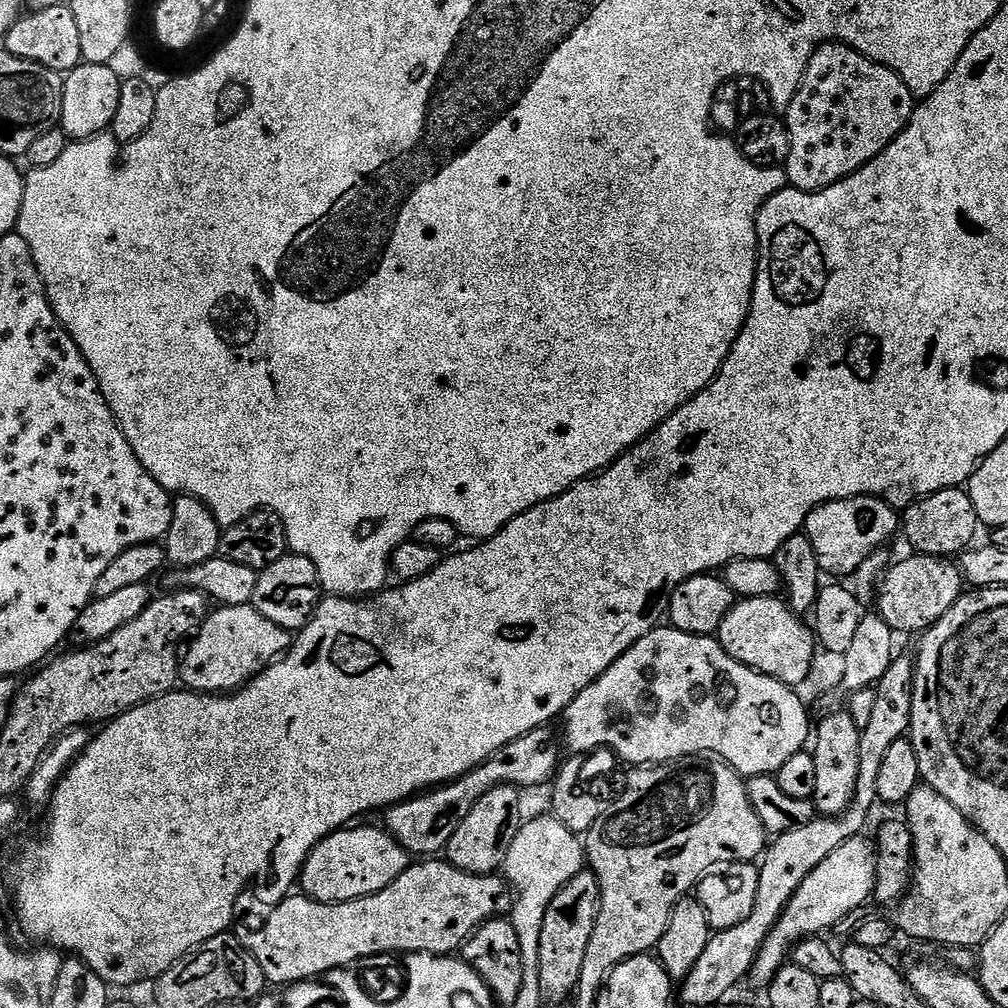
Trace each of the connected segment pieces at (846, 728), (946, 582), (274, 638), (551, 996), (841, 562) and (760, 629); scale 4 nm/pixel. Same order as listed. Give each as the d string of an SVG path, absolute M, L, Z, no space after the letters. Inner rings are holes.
M847 710L840 712L832 712L829 716L824 716L820 720L820 725L814 728L814 744L816 740L816 748L813 747L812 753L815 758L815 771L817 775L817 783L814 785L813 804L817 813L823 816L839 816L848 808L855 792L856 778L858 776L858 750L861 729L854 726L854 718L850 718Z
M909 555L909 560L900 560L884 576L880 584L880 607L878 613L896 634L916 632L923 634L937 624L953 608L966 585L963 575L951 559L938 556Z
M251 604L217 607L209 611L187 641L186 651L178 664L179 679L185 689L194 692L235 692L259 672L264 672L275 660L279 660L291 648L293 639L293 633L270 622L270 618L262 618L262 614L258 614Z
M590 870L574 874L574 878L554 894L550 910L546 910L546 918L542 918L540 947L540 982L549 1005L560 1004L575 993L578 974L582 974L582 962L586 958L586 946L590 946L590 934L594 934L599 913L600 887L598 878Z
M855 496L849 500L830 500L819 504L808 515L806 534L814 542L821 573L832 578L844 578L856 572L892 535L897 535L902 520L897 509L879 496Z
M779 595L737 599L720 623L718 639L726 654L742 666L778 682L795 686L806 678L818 647L813 629Z

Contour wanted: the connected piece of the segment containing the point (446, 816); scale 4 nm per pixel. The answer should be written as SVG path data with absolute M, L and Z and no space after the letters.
M547 727L536 728L530 734L502 746L486 762L482 762L474 770L470 770L465 776L459 776L451 780L449 784L441 784L439 788L433 788L419 796L412 797L402 804L396 804L387 809L387 831L403 846L413 857L432 858L443 853L448 847L450 838L454 838L454 830L474 810L478 798L482 794L490 794L500 784L511 784L514 788L527 790L527 788L540 788L549 783L555 777L561 763L562 755L556 748L548 748L552 736Z

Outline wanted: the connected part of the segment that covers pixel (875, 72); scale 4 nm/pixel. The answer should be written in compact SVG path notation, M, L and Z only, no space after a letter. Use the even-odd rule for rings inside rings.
M825 42L814 50L804 71L800 88L786 110L789 132L789 156L783 162L788 184L803 192L817 192L869 164L908 124L912 117L914 97L894 70L866 58L848 44Z

